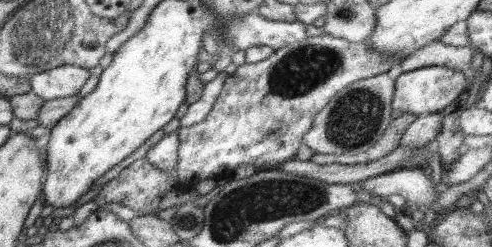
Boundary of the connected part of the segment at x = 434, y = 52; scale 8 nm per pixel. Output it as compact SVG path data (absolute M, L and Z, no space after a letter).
M432 40L406 56L400 62L400 69L406 72L421 67L446 66L467 74L470 70L469 66L473 52L470 46L454 47L444 45L438 40Z

